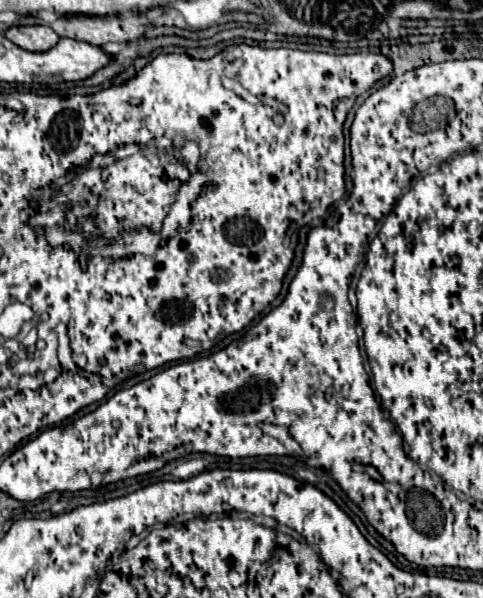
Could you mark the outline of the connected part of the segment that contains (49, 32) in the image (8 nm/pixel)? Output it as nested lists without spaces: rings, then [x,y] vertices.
[[[22,26],[4,32],[10,42],[28,52],[48,52],[60,40],[60,36],[48,26]]]

